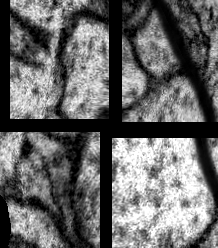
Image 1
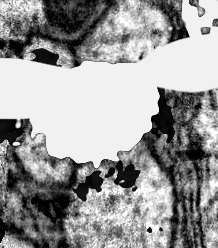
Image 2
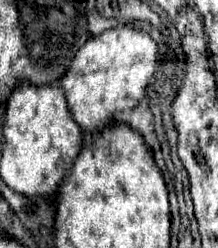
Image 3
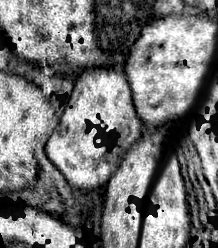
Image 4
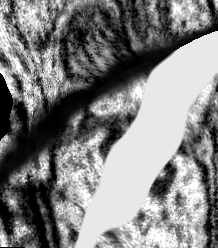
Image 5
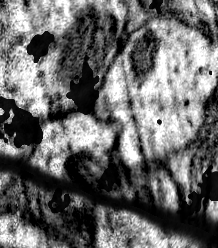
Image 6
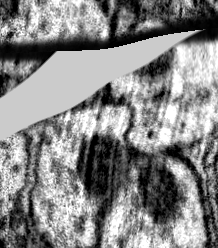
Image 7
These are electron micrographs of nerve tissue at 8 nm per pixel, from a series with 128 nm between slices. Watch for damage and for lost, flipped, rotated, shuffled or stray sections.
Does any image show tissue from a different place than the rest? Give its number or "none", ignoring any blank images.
none

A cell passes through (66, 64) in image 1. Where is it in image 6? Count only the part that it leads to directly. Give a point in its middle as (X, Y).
(70, 165)

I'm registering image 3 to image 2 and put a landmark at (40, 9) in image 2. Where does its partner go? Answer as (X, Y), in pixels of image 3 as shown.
(11, 38)

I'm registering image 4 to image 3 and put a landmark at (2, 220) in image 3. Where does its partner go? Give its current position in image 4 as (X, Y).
(44, 191)

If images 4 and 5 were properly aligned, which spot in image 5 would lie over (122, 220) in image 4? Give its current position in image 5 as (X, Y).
(72, 204)

